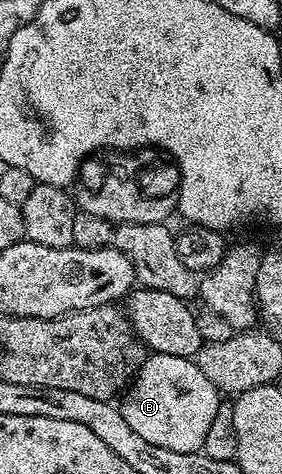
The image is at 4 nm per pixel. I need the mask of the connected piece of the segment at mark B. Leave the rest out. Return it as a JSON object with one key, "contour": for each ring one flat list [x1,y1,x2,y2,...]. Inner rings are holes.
{"contour":[[152,353,123,392,123,399,120,412,138,437,150,441,150,445,174,449,174,453,190,453,203,448,222,395,189,356]]}

